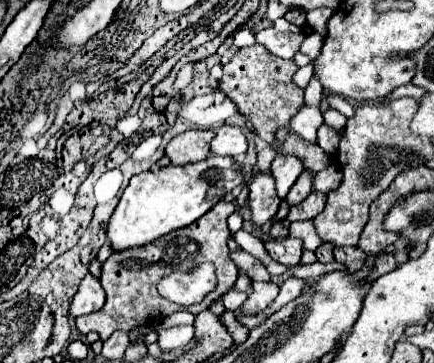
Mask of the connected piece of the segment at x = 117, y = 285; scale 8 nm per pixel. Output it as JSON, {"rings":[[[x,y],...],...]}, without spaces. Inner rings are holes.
{"rings":[[[219,200],[203,220],[195,220],[195,224],[189,224],[187,228],[181,228],[177,234],[171,236],[161,236],[159,240],[143,246],[143,248],[131,248],[123,252],[115,252],[107,258],[101,270],[101,286],[107,292],[107,302],[101,310],[89,314],[89,316],[79,316],[75,318],[75,326],[81,334],[87,332],[97,332],[101,340],[107,340],[115,330],[125,330],[129,332],[135,326],[145,326],[157,320],[163,320],[171,316],[177,310],[189,310],[191,314],[199,314],[201,310],[207,310],[213,300],[221,298],[229,288],[233,288],[237,280],[237,266],[229,258],[229,248],[227,240],[231,236],[227,228],[227,218],[235,212],[235,204]],[[203,262],[213,262],[217,270],[217,286],[213,292],[205,296],[201,304],[189,306],[189,308],[177,308],[177,304],[165,300],[157,292],[157,282],[161,276],[167,276],[171,272],[191,272],[195,264]]]}

